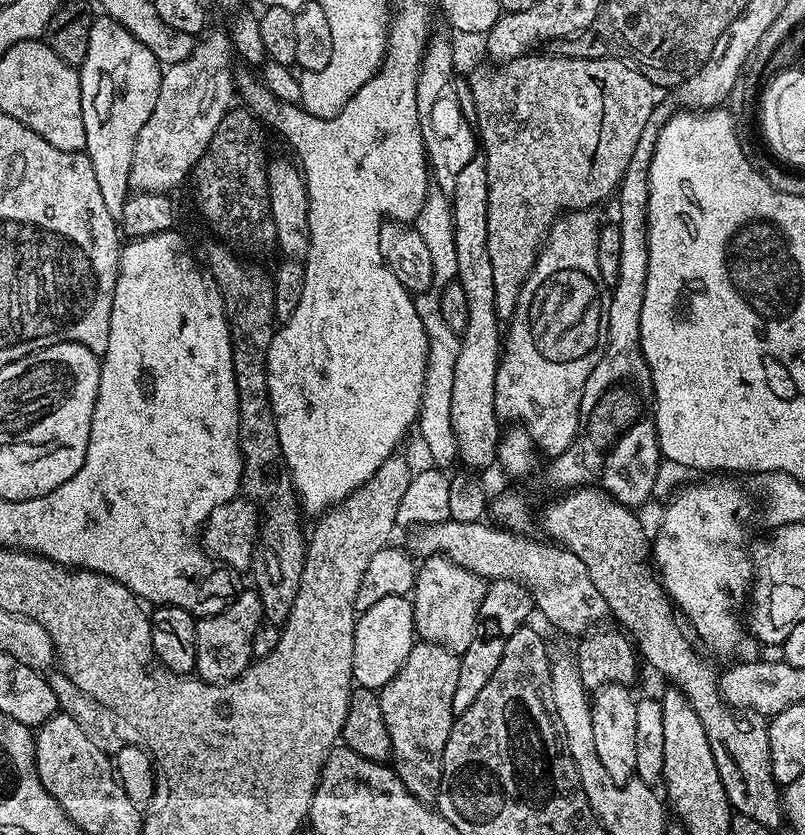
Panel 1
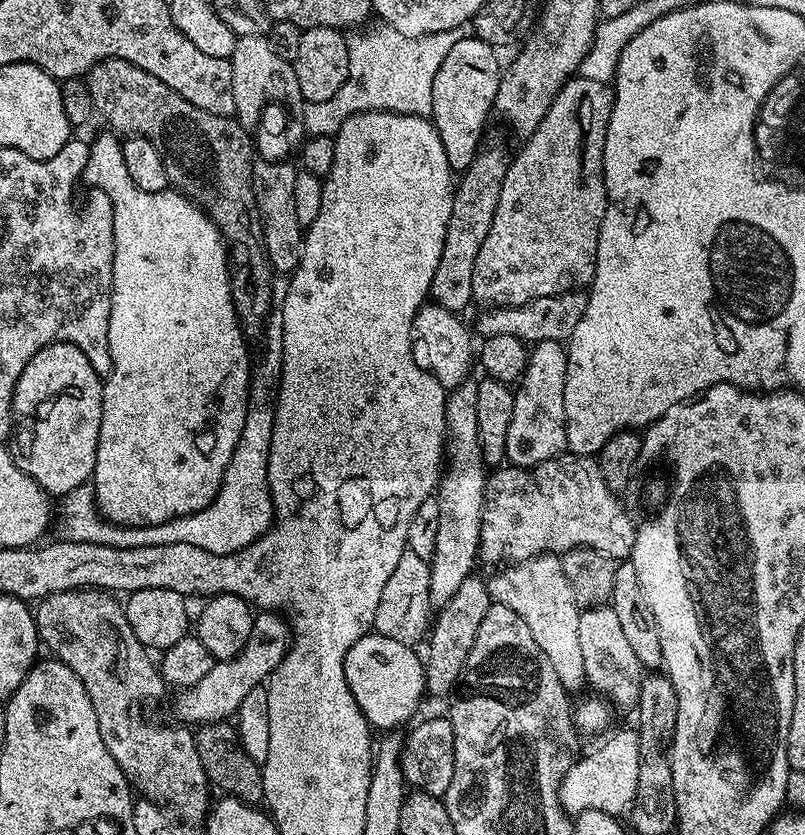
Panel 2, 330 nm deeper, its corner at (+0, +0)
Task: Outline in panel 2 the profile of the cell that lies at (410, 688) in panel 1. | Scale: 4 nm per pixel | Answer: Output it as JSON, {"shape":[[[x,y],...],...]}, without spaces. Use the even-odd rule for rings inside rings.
{"shape":[[[473,574],[458,586],[454,598],[446,602],[446,606],[435,613],[430,624],[430,635],[427,637],[428,656],[424,661],[424,686],[429,697],[444,696],[456,687],[456,680],[466,666],[466,658],[470,658],[470,650],[474,646],[474,638],[478,638],[478,626],[482,626],[482,618],[486,618],[486,610],[494,603],[488,593],[485,577]]]}

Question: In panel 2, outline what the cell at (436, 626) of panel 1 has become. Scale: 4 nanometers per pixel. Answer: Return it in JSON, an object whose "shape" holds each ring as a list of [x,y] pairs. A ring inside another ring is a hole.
{"shape":[[[561,454],[532,468],[500,466],[493,472],[496,473],[493,476],[491,473],[484,481],[479,554],[483,563],[485,560],[488,564],[496,564],[492,566],[500,566],[505,562],[528,560],[531,556],[563,554],[571,548],[593,548],[617,562],[631,557],[638,524],[628,517],[627,510],[620,505],[621,497],[606,486],[599,459]]]}

